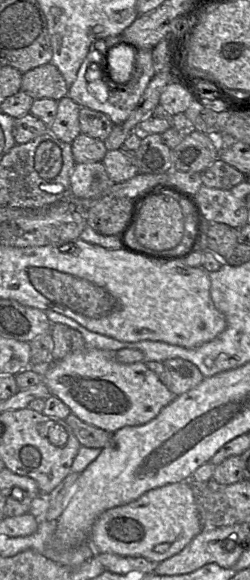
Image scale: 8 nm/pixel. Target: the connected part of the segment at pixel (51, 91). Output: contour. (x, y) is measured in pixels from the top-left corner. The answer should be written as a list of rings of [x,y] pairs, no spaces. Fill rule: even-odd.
[[[51,63],[22,73],[21,91],[33,99],[49,98],[59,101],[67,96],[69,86]]]

